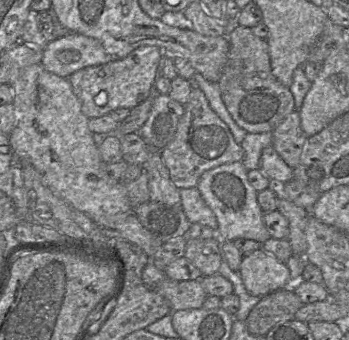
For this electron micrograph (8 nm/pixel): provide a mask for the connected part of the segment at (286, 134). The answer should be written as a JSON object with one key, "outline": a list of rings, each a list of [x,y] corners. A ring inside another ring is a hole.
{"outline":[[[294,109],[273,131],[272,147],[291,167],[300,164],[300,157],[308,136],[301,127],[299,112]]]}

